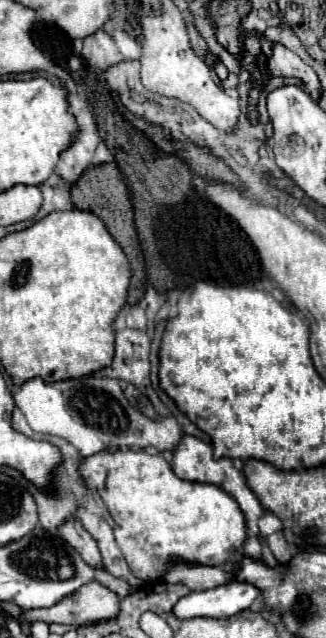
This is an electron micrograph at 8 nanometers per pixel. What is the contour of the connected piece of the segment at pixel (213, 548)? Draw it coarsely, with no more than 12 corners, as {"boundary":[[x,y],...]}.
{"boundary":[[160,453],[82,459],[142,581],[172,563],[224,567],[238,503],[178,479]]}

